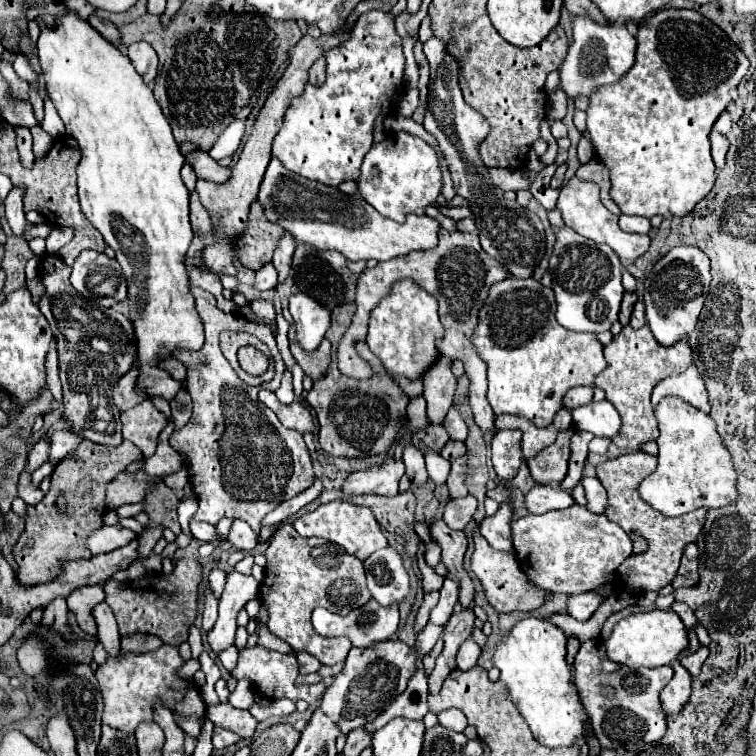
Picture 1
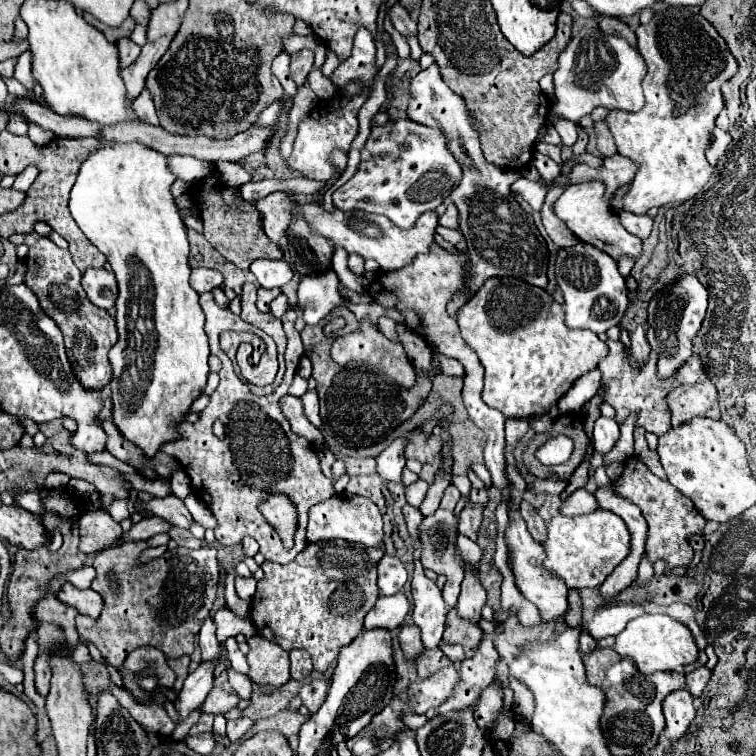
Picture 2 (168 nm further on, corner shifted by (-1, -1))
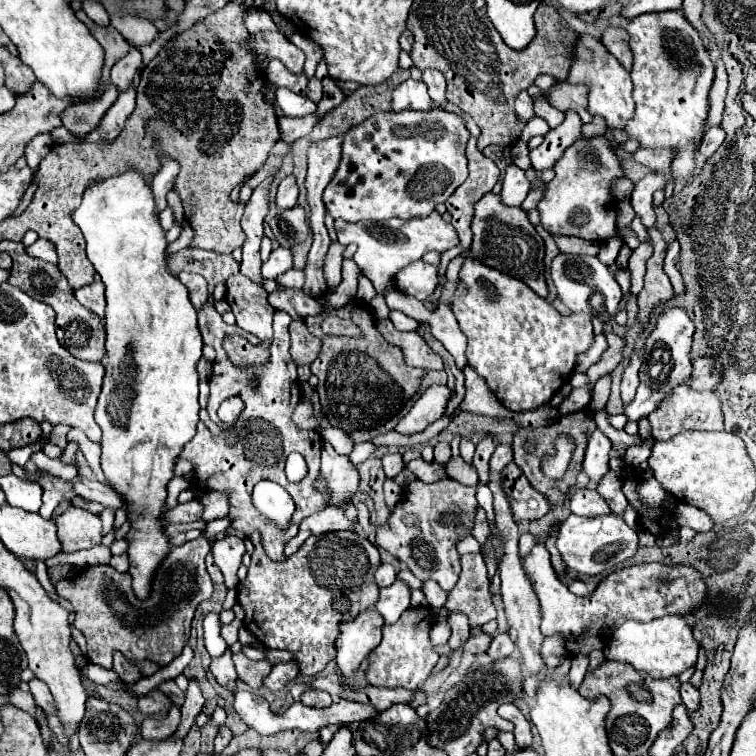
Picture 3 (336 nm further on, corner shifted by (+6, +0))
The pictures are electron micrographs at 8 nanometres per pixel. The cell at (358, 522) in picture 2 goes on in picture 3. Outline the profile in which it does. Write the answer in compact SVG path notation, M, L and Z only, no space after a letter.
M332 505L326 507L324 511L318 511L316 515L310 515L308 519L302 519L300 523L300 531L298 535L288 543L286 551L288 555L292 555L294 551L300 549L300 545L310 537L310 535L320 535L320 533L328 533L328 531L340 531L340 529L348 529L348 531L356 531L358 521L350 521L344 513L344 507Z

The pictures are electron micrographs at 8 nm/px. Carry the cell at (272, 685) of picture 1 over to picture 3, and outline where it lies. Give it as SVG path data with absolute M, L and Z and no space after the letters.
M308 687L302 693L300 703L302 705L308 705L308 707L330 707L332 705L332 699L330 699L330 693L320 691L320 689L314 689L314 687Z

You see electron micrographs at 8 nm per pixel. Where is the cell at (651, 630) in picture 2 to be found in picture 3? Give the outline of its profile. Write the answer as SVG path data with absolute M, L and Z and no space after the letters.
M666 615L652 621L632 621L628 619L622 623L610 637L610 641L604 647L604 657L614 661L630 663L634 669L648 673L650 677L664 679L672 675L680 675L684 669L692 667L696 663L698 655L698 641L692 635L692 629L686 625L684 617L680 615Z

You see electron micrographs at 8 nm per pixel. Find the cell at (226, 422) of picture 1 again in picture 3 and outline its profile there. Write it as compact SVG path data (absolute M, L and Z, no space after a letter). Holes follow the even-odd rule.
M206 301L204 307L198 309L198 329L202 333L202 339L206 345L216 349L216 361L214 361L214 373L210 377L210 399L208 399L208 415L212 421L220 423L224 429L224 435L218 439L212 439L212 433L208 431L208 427L204 423L198 423L198 433L194 435L194 439L190 443L184 445L180 459L186 459L194 465L194 479L196 479L196 487L202 491L220 491L228 495L230 501L230 529L244 535L244 539L250 539L254 533L260 535L260 545L264 547L266 555L272 561L284 561L284 547L286 543L298 533L298 525L304 517L322 511L324 507L328 507L330 495L328 493L320 493L316 489L316 481L320 477L320 449L322 449L322 437L314 431L304 431L298 429L292 421L290 415L294 411L294 407L298 405L302 393L300 393L300 383L298 383L298 375L296 375L296 365L290 357L290 335L288 335L288 325L292 321L292 317L284 311L275 310L273 320L276 320L276 353L271 353L270 362L262 365L250 365L246 369L238 369L230 363L230 359L226 357L224 349L222 349L222 339L224 335L242 335L244 339L248 339L252 345L258 345L258 339L252 333L242 331L238 325L226 325L222 321L222 315L216 311L212 301ZM230 397L242 397L244 401L244 411L238 415L236 419L236 445L228 445L226 439L230 437L230 431L226 429L226 425L218 419L216 409L218 405ZM296 451L300 455L304 455L306 463L308 463L308 473L310 477L302 479L300 483L288 483L286 475L284 475L284 463L286 457ZM262 479L270 479L280 483L290 497L296 503L296 510L292 515L290 527L288 531L282 535L280 531L274 529L274 525L270 525L264 517L260 517L260 513L254 509L254 505L250 503L250 493L252 487L262 481Z

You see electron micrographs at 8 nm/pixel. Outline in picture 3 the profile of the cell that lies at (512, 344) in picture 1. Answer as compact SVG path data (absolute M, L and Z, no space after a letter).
M474 259L464 261L460 279L466 283L468 295L454 301L452 311L460 323L460 329L468 337L468 365L486 379L488 389L496 395L496 399L512 411L534 411L548 403L550 397L570 381L578 355L588 351L594 343L590 315L570 313L564 317L522 281L500 271L492 271Z

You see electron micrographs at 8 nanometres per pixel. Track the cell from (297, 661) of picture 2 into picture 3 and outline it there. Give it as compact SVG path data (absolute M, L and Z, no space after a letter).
M296 659L286 663L276 663L272 673L264 679L264 685L272 691L278 691L278 689L284 689L288 683L292 683L298 675L300 675L300 667Z

